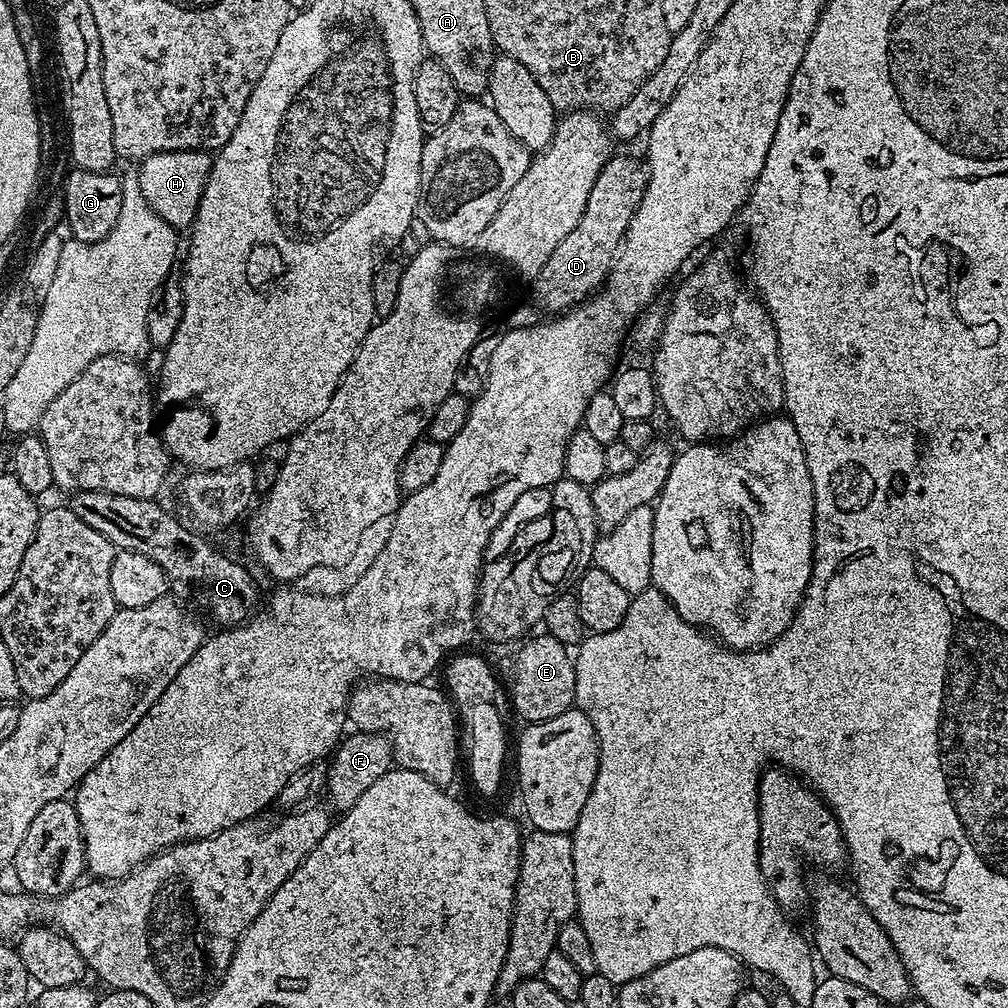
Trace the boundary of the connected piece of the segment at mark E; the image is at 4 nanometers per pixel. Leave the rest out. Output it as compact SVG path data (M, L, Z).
M547 634L535 636L528 638L533 640L525 639L519 645L521 648L516 656L516 669L512 672L512 704L516 707L517 714L528 724L558 718L558 714L573 707L576 699L573 653L562 642L558 642L558 638Z

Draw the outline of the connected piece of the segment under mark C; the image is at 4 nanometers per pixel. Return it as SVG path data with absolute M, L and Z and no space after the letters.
M73 492L70 500L72 500L70 501L72 512L78 514L78 518L82 518L82 522L86 522L86 526L98 530L98 534L105 536L118 550L146 554L146 558L150 558L150 562L158 562L158 566L162 566L162 570L168 575L171 595L185 605L193 604L194 607L201 608L214 623L220 624L216 626L242 624L257 607L256 584L252 581L251 574L242 565L232 564L231 558L226 553L219 552L212 544L207 544L199 536L199 534L201 535L199 531L193 530L187 523L185 523L186 525L179 524L159 504L161 502L159 499L126 498L122 494L106 494L105 492Z

